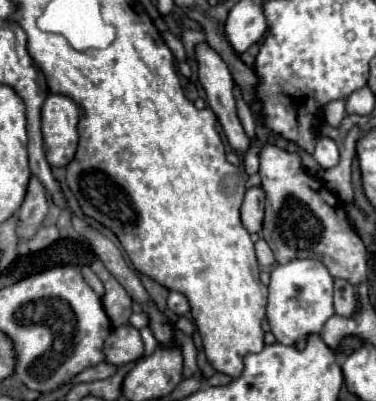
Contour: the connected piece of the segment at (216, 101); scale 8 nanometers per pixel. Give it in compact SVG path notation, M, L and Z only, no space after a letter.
M199 44L197 46L197 60L199 60L199 80L205 88L205 94L207 94L207 102L209 102L209 108L213 110L213 114L217 116L227 140L229 140L229 146L237 152L237 154L245 154L251 146L251 138L245 134L243 126L241 126L241 120L237 116L237 102L235 102L235 96L233 96L233 78L229 74L229 68L227 64L221 60L221 56L211 50L207 44Z

